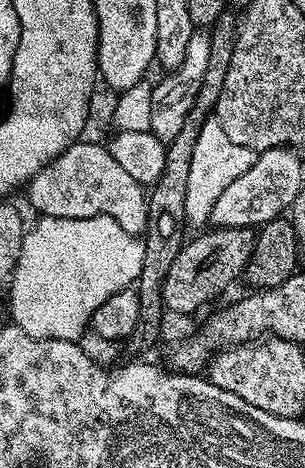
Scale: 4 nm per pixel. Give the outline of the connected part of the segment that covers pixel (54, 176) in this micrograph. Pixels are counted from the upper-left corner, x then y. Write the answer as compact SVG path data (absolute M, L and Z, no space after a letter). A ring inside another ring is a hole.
M75 142L63 150L55 160L50 160L32 177L29 184L25 185L24 193L30 199L32 207L38 211L39 217L51 216L52 218L96 218L107 216L112 218L128 234L141 237L146 230L147 220L147 193L143 185L136 182L112 158L109 147L98 144L82 144Z

